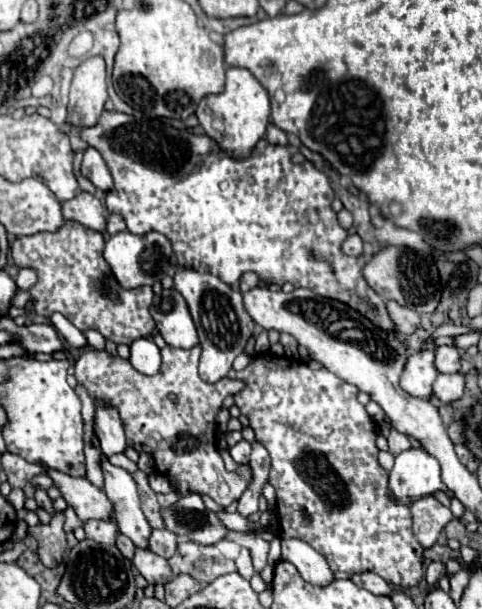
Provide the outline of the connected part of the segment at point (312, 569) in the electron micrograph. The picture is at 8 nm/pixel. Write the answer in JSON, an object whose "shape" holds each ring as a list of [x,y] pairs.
{"shape":[[[281,539],[283,559],[293,563],[301,577],[313,585],[329,585],[333,581],[333,573],[323,561],[323,557],[301,539]]]}

